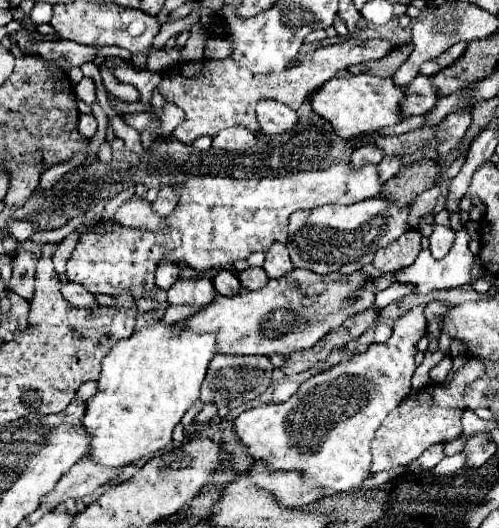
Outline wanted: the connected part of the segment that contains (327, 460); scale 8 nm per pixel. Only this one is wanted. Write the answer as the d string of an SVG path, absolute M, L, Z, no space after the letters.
M416 306L394 324L394 332L388 342L372 344L366 352L352 356L352 360L340 362L330 370L324 370L308 378L290 400L280 404L258 404L250 410L244 410L234 420L236 440L246 448L246 454L252 460L260 460L268 470L294 470L302 474L304 480L324 490L324 496L334 496L358 488L370 476L370 442L374 440L376 430L384 418L410 394L410 378L416 370L414 354L416 342L426 332L424 306Z

